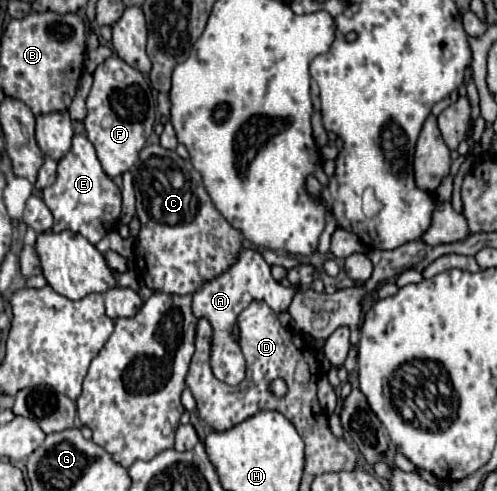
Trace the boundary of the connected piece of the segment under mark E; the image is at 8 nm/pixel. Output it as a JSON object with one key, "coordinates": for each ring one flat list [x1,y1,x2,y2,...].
{"coordinates":[[85,134,73,136,71,150,59,160,55,184,43,190,43,202,55,218,53,232,71,230,97,244,115,226,121,214,121,188,103,172,95,148]]}

